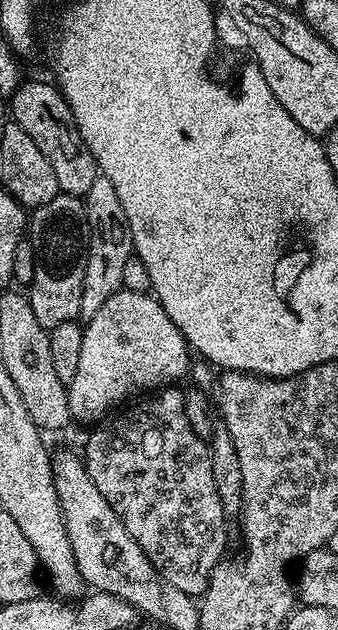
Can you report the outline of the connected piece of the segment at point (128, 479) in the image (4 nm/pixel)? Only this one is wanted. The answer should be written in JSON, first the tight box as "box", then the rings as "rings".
{"box":[85,386,228,598],"rings":[[[175,386],[164,387],[162,390],[135,402],[140,402],[140,404],[132,403],[127,406],[132,406],[132,408],[124,407],[122,411],[115,414],[120,414],[120,416],[112,415],[106,422],[100,423],[96,427],[100,428],[87,440],[85,463],[89,470],[89,478],[93,478],[93,486],[97,486],[97,490],[101,490],[101,494],[105,494],[105,502],[109,502],[109,506],[113,506],[113,510],[117,514],[117,518],[121,518],[121,522],[125,522],[125,530],[129,530],[129,534],[133,534],[133,542],[137,542],[137,546],[141,546],[141,550],[145,550],[151,565],[170,584],[177,586],[177,590],[185,590],[185,594],[199,598],[202,597],[203,591],[209,586],[213,570],[220,560],[224,559],[225,552],[223,552],[223,547],[227,544],[228,521],[223,514],[221,498],[217,498],[217,486],[213,486],[213,466],[211,465],[211,450],[208,441],[204,437],[198,436],[193,430],[193,426],[189,426],[189,418],[185,418],[185,398],[183,397],[183,392],[177,389],[178,387]]]}

